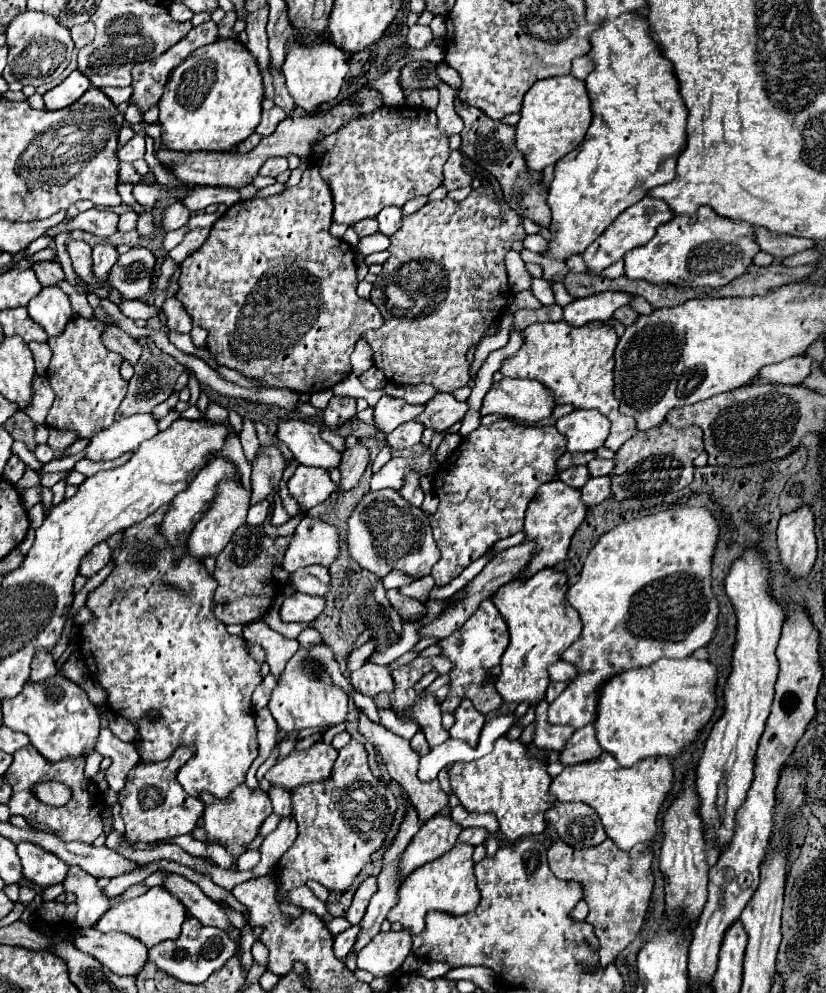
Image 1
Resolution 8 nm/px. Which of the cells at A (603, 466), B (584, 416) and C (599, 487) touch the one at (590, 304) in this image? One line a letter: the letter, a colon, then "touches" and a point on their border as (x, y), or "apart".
A: apart
B: apart
C: apart

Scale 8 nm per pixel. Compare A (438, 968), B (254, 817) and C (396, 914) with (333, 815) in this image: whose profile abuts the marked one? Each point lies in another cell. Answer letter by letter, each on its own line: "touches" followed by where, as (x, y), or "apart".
A: apart
B: apart
C: apart

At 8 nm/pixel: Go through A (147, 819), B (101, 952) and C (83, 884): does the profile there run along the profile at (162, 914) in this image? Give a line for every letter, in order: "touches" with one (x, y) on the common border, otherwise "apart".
A: apart
B: touches (124, 933)
C: touches (100, 916)

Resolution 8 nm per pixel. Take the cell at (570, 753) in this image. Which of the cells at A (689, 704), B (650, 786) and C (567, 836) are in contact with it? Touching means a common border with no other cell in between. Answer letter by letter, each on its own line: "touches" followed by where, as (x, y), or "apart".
A: touches (596, 737)
B: touches (584, 762)
C: apart

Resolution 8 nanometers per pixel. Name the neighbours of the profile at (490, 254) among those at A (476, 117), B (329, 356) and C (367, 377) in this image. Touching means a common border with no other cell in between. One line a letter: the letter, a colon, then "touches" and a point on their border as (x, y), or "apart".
A: touches (512, 208)
B: touches (381, 316)
C: touches (382, 372)

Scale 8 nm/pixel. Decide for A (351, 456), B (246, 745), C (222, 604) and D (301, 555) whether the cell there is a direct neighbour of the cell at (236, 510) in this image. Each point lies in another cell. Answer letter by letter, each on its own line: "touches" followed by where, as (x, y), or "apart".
A: apart
B: touches (194, 557)
C: touches (229, 539)
D: apart

